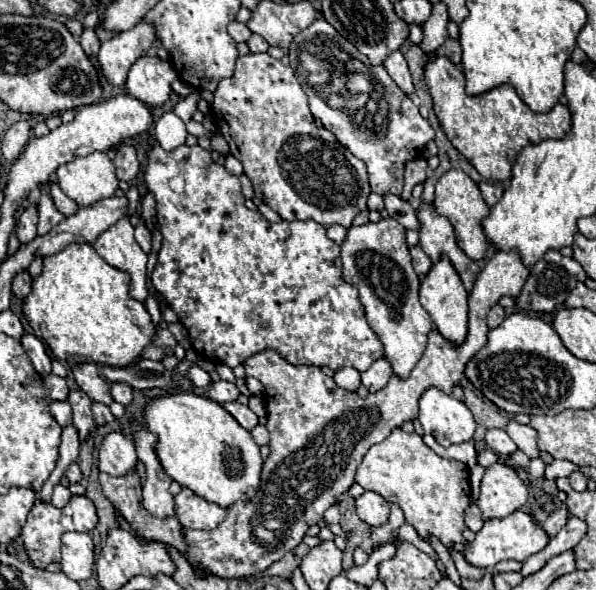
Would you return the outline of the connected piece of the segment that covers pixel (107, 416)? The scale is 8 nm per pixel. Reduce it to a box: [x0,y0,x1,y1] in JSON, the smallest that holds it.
[92,403,114,425]

